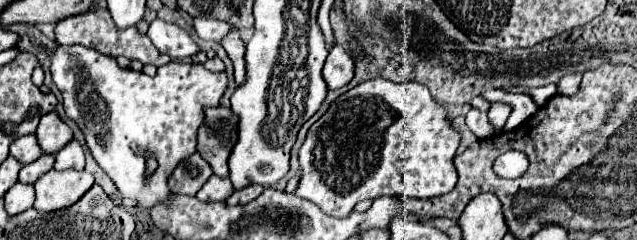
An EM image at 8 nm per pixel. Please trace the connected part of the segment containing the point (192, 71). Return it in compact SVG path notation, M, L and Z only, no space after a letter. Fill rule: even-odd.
M56 45L50 55L50 75L54 85L62 93L66 115L82 129L96 163L108 173L108 177L116 183L118 191L124 197L136 199L138 207L146 211L150 211L154 205L170 195L166 179L182 159L190 157L196 151L196 131L202 125L204 107L216 107L222 93L226 91L226 73L212 73L204 69L204 65L170 61L158 67L156 77L148 77L142 71L122 69L118 67L116 59L100 55L96 49L88 49L82 45ZM132 143L152 151L152 155L158 159L158 169L152 177L144 179L146 159L134 155Z

